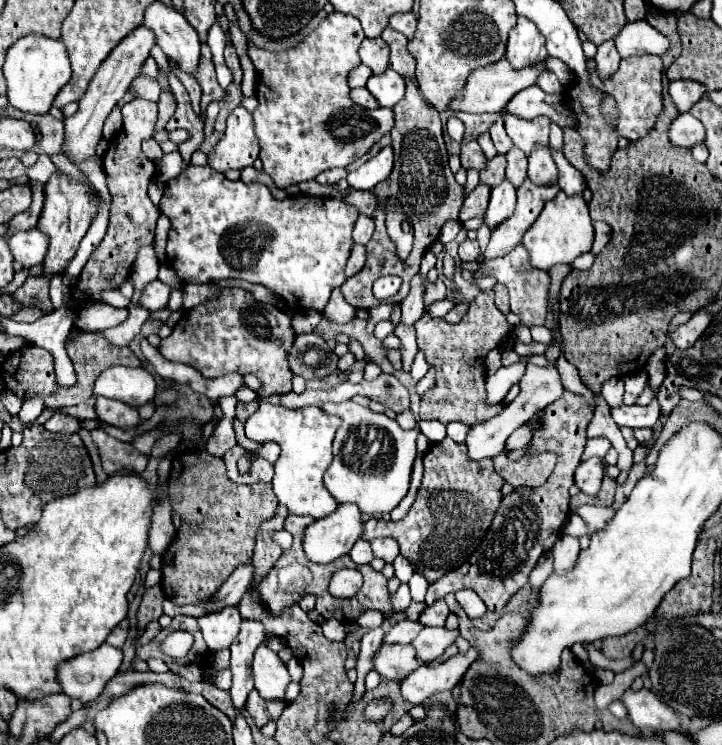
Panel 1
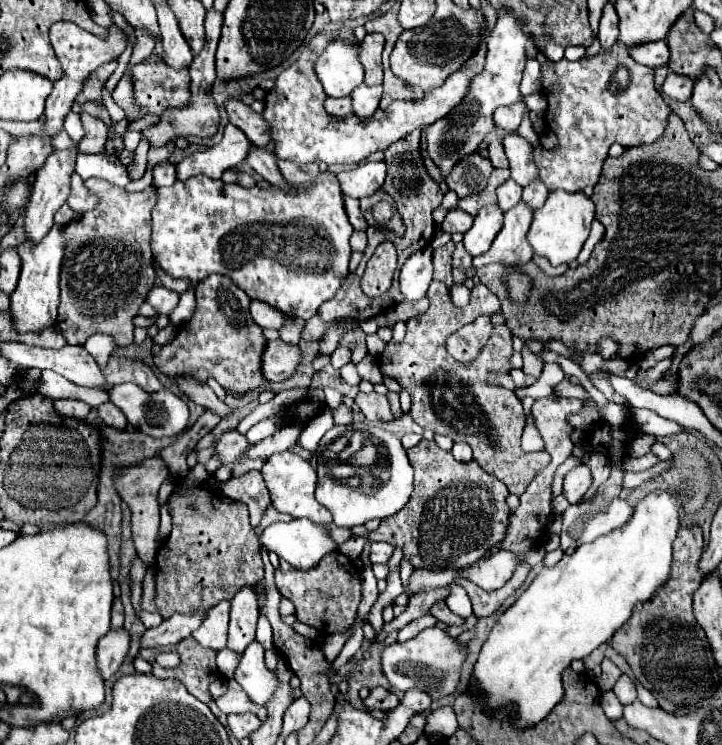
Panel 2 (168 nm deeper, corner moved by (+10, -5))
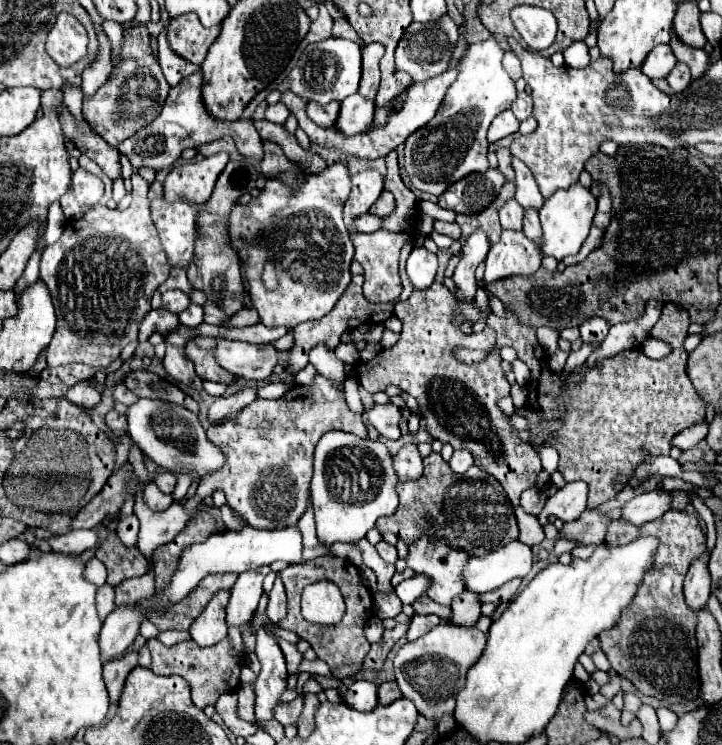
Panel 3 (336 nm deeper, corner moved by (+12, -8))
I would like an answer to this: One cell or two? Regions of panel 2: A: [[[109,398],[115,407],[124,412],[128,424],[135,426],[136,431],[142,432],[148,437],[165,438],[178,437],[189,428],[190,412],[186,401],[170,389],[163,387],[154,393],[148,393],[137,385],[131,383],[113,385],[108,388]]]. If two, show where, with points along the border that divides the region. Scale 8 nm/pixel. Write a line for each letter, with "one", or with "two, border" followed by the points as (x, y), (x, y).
A: one

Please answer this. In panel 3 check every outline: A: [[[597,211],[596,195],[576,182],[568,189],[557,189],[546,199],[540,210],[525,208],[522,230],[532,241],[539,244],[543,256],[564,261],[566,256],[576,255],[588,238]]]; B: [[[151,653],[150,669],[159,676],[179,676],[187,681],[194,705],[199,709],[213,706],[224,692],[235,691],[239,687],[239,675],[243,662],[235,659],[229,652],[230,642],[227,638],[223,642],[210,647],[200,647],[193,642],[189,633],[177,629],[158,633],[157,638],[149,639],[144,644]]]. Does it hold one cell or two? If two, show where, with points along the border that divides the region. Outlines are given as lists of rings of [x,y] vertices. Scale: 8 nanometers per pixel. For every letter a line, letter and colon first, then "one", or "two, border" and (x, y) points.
A: two, border (539, 210), (540, 227), (539, 243)
B: two, border (191, 638), (177, 642), (172, 646), (166, 646), (156, 639)

